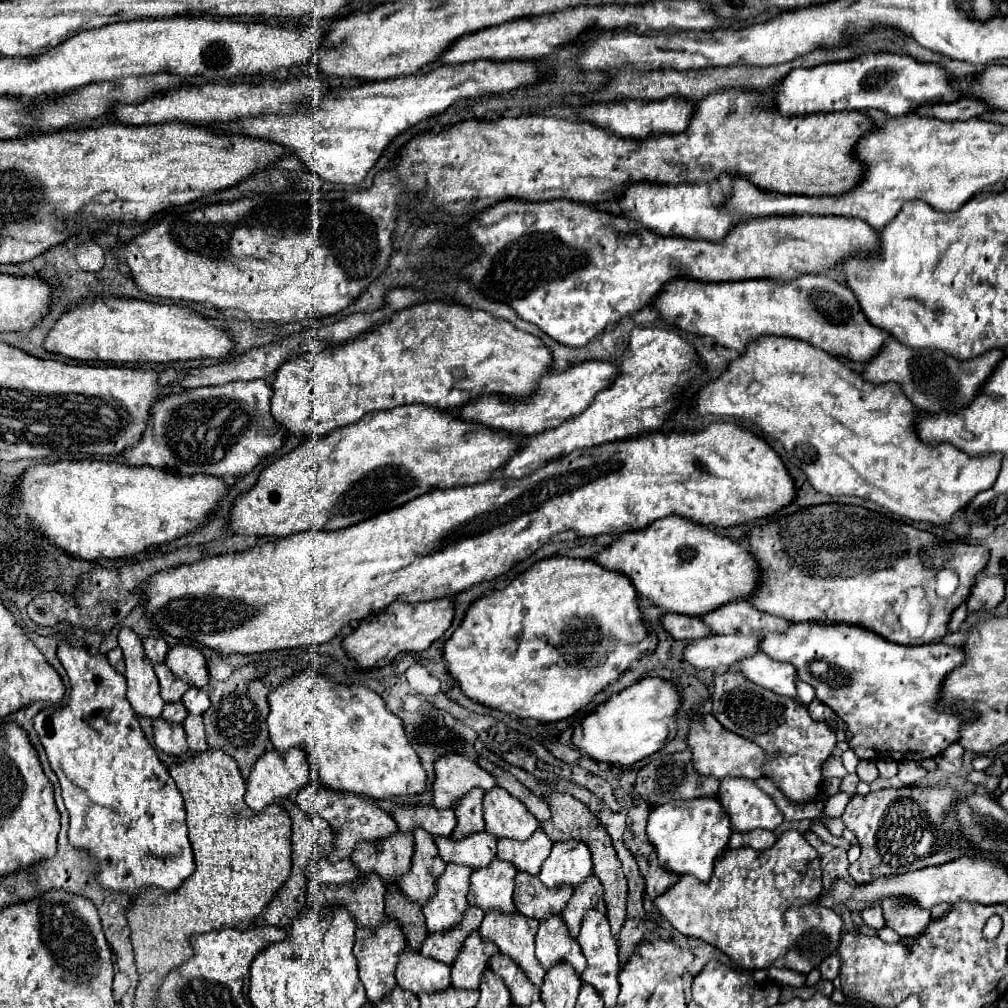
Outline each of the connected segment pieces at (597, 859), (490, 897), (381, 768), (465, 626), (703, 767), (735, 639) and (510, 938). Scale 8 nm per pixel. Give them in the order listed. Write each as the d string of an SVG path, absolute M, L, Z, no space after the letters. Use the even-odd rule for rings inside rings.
M551 792L545 802L549 804L551 810L551 820L547 820L547 824L543 826L543 832L553 840L567 840L567 838L577 838L583 840L591 854L593 854L593 874L601 880L603 888L605 888L605 904L607 904L607 918L613 930L613 936L619 936L619 930L625 922L625 902L627 902L627 878L623 874L621 862L617 858L617 852L611 844L611 836L607 836L607 830L603 828L603 824L599 824L597 816L577 798L569 796L569 794L559 794L559 792Z
M495 856L495 860L487 864L487 868L479 868L479 872L471 874L471 888L467 892L469 904L477 904L485 912L491 908L515 912L513 904L515 872L517 872L515 866Z
M303 670L283 680L269 692L269 738L279 752L301 748L319 770L325 786L363 794L369 798L393 798L393 794L419 794L425 788L425 770L407 740L401 718L385 708L383 698L365 686L337 684L315 670Z
M551 556L545 560L535 562L527 572L519 574L507 588L495 590L489 596L479 598L473 602L467 610L465 620L459 624L459 628L453 632L453 636L445 642L445 662L447 670L453 674L453 678L461 684L461 690L465 696L469 696L475 702L481 702L483 706L497 708L507 714L517 714L519 718L533 718L543 724L559 722L565 718L571 718L575 712L579 712L583 706L587 706L595 694L605 690L613 680L617 680L625 670L629 670L641 656L653 654L657 646L657 636L649 632L645 626L645 616L639 610L639 594L635 592L635 586L631 580L615 570L607 570L595 560L583 560L583 558L567 558L567 556Z
M711 714L699 716L691 724L691 732L687 738L691 752L693 752L693 766L699 774L703 776L715 776L715 778L725 778L725 776L745 776L745 778L763 778L765 770L763 766L767 764L767 754L763 748L757 748L755 742L745 740L739 734L727 732Z
M711 636L705 640L691 640L685 648L685 660L697 670L719 668L723 664L733 666L757 654L761 640L761 636Z
M487 912L479 932L485 940L495 942L499 952L511 956L533 984L541 986L545 970L535 958L537 926L537 920L527 920L527 916L519 916L519 912L511 916L503 916L503 912Z

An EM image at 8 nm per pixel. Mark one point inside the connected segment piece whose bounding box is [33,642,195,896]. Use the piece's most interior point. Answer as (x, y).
(123, 807)

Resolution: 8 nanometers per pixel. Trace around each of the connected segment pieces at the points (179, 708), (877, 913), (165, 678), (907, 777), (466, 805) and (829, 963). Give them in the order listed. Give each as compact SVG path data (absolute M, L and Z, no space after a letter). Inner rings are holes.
M179 702L179 704L165 704L163 714L161 714L163 720L179 722L179 724L185 720L185 716L187 716L187 710L183 708L183 702Z
M875 904L875 906L869 906L869 908L861 910L861 918L863 918L863 922L865 922L867 926L871 926L871 928L875 928L875 930L885 926L885 920L883 920L881 906L879 906L879 904Z
M157 664L155 666L155 674L159 678L159 684L161 684L161 698L165 702L179 702L183 692L189 688L189 684L183 684L183 680L179 680L169 668L167 664Z
M911 760L899 762L899 780L909 786L921 782L925 778L925 774L927 774L927 770L919 762L911 762Z
M473 788L459 804L455 804L455 814L457 814L457 826L453 838L463 838L473 832L485 830L485 820L483 820L483 790Z
M839 954L827 956L827 960L823 960L821 966L819 966L819 970L821 970L821 978L823 978L823 980L835 980L835 978L839 976L839 968L841 968Z

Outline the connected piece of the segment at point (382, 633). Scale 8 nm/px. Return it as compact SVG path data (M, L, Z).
M427 600L427 604L389 604L383 608L383 612L375 612L367 616L367 620L361 620L359 628L343 640L343 646L361 668L387 666L399 652L427 650L451 626L453 616L453 600Z

